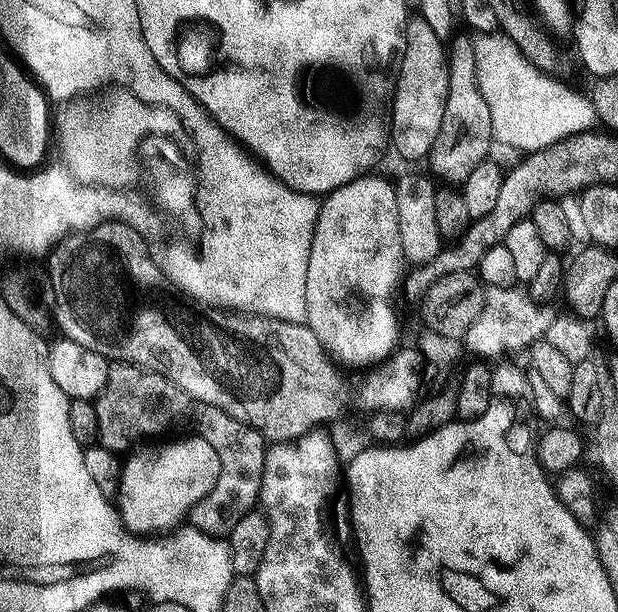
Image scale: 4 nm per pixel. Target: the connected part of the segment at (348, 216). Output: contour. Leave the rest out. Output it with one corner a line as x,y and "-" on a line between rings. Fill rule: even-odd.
363,175
344,183
340,188
332,190
321,198
318,206
318,218
314,224
314,234
312,243
308,251
308,271
306,272
306,282
304,283
304,295
306,296
306,320
305,324
310,326
310,330
320,339
320,343
326,349
327,354
339,366
347,367
351,365
354,369
362,369
365,365
369,367
377,366
386,360
394,352
398,337
398,321
394,318
394,288
400,285
400,273
398,277
398,264
403,264
402,248
398,246
398,228
396,227
396,215
394,214
394,187
388,180
375,175

